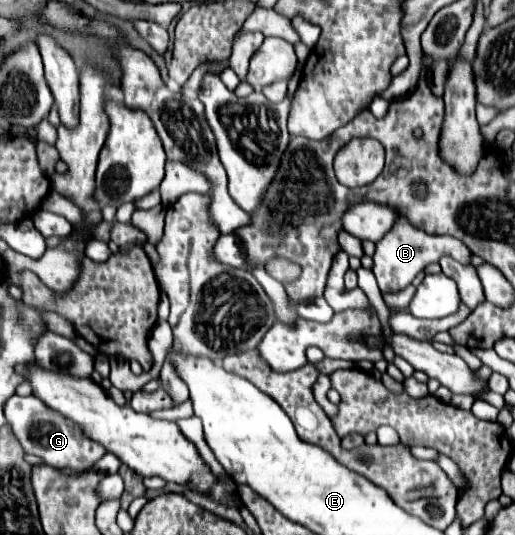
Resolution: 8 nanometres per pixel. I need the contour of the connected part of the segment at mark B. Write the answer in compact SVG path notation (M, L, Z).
M397 216L397 222L389 230L389 234L385 234L377 242L377 250L373 256L373 260L375 260L373 274L383 292L399 292L399 290L407 288L411 284L411 280L427 264L439 262L439 258L443 258L443 256L455 258L457 262L463 262L463 264L471 264L471 250L461 240L457 240L453 236L429 236L427 232L411 226L405 216Z

